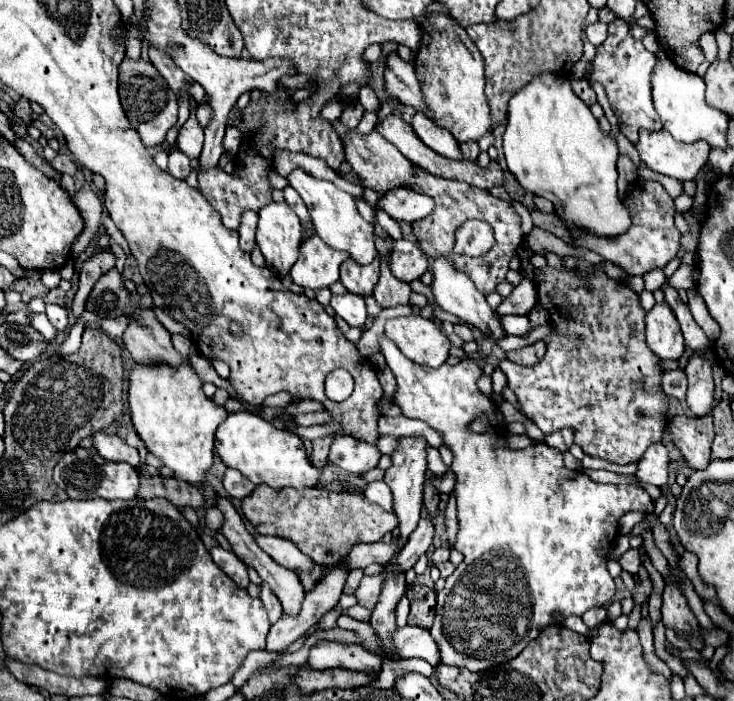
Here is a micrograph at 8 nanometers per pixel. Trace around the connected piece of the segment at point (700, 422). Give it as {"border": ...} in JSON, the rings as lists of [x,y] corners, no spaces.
{"border":[[[712,413],[707,416],[667,416],[667,428],[673,444],[681,450],[683,458],[693,470],[705,468],[711,458],[713,440]]]}

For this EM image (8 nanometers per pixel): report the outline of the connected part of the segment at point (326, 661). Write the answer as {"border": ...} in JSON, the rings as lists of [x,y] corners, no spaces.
{"border":[[[321,640],[311,646],[307,664],[315,670],[327,668],[351,668],[365,672],[381,670],[381,658],[367,652],[365,648],[359,648],[359,644],[341,644],[329,640]]]}

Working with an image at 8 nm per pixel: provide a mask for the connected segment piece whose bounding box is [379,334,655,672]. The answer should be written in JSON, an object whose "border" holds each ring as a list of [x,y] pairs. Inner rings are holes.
{"border":[[[387,334],[379,338],[379,346],[397,380],[391,402],[401,408],[403,416],[419,418],[441,432],[443,444],[455,454],[451,470],[457,476],[459,532],[453,548],[459,550],[465,560],[447,578],[445,588],[437,592],[437,612],[429,632],[439,646],[441,664],[487,672],[487,668],[519,656],[543,628],[557,624],[555,614],[561,614],[565,620],[567,616],[583,616],[589,608],[607,604],[615,596],[615,582],[607,572],[607,554],[619,534],[617,522],[629,510],[651,512],[655,506],[649,494],[639,486],[599,484],[583,472],[567,470],[563,454],[547,444],[531,444],[523,450],[507,448],[503,432],[493,428],[493,404],[477,388],[477,378],[483,372],[477,362],[461,360],[457,366],[443,364],[441,368],[427,368],[407,360],[407,356],[387,340]],[[481,414],[489,416],[491,428],[485,434],[471,434],[467,424]]]}

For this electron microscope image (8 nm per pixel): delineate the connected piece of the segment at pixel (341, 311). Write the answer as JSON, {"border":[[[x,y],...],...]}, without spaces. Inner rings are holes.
{"border":[[[343,294],[343,296],[331,296],[331,308],[337,316],[341,316],[349,326],[363,328],[367,320],[367,308],[365,300],[355,294]]]}

